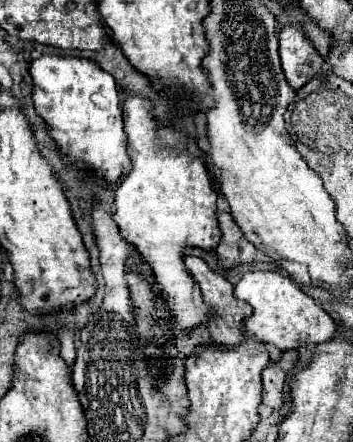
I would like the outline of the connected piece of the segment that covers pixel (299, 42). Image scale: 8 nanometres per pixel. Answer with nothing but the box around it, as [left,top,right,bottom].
[278,25,324,91]

